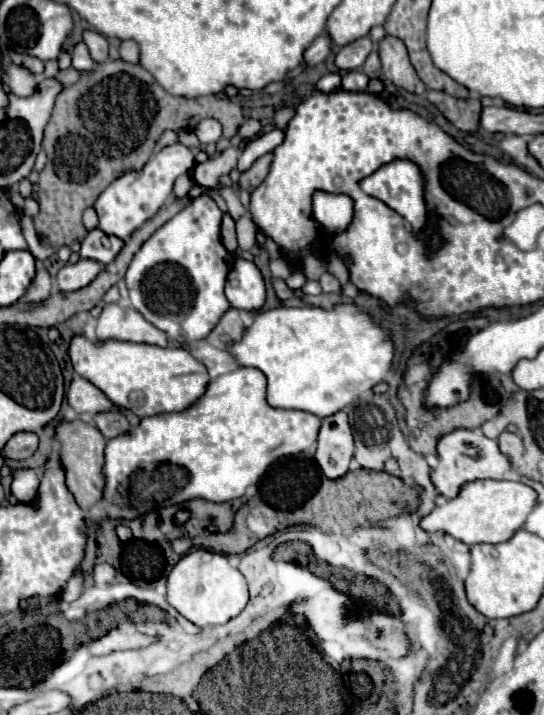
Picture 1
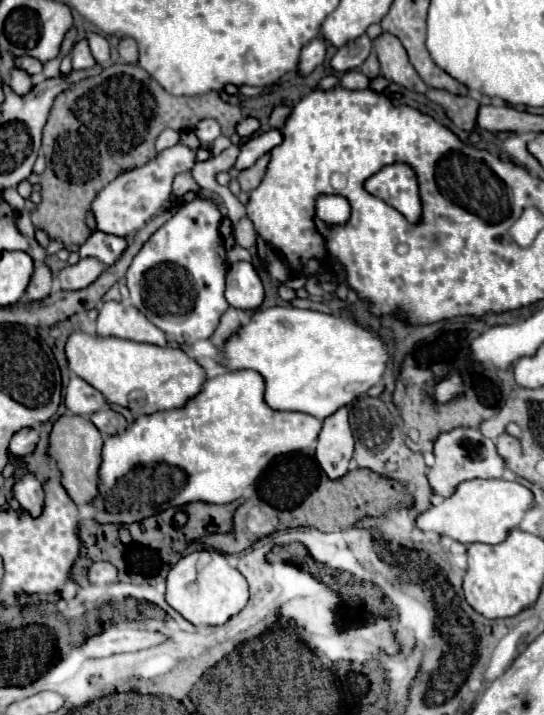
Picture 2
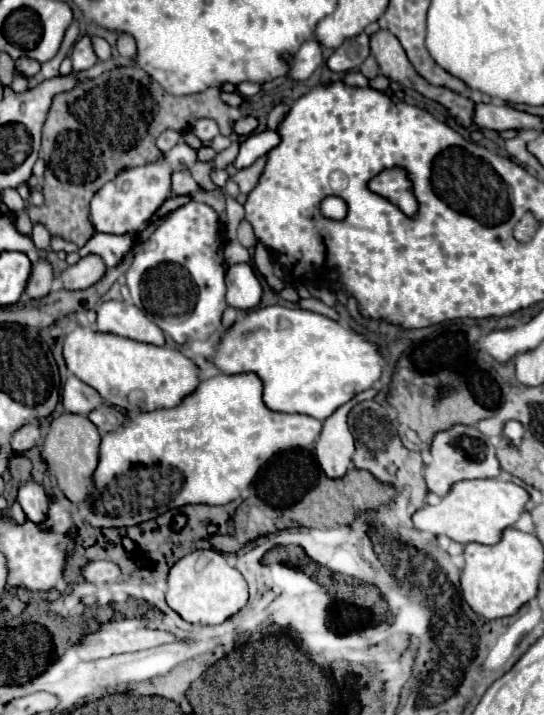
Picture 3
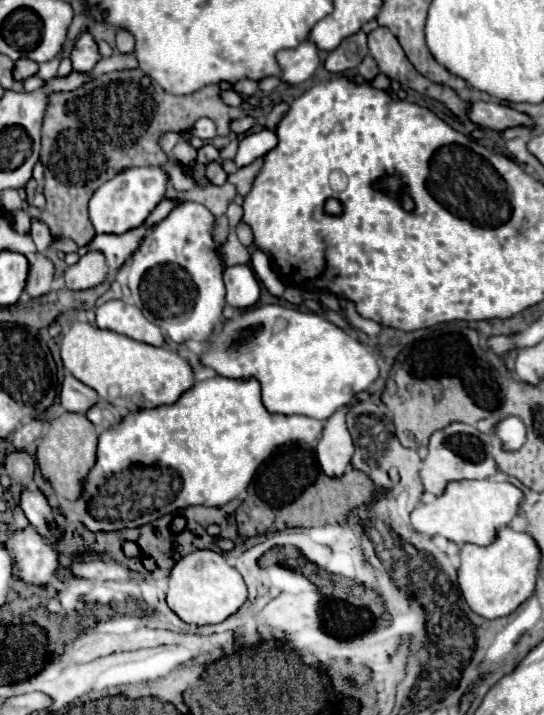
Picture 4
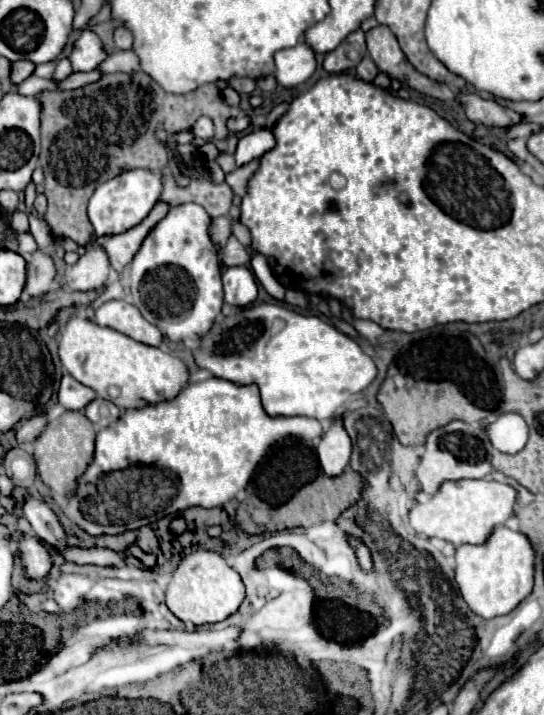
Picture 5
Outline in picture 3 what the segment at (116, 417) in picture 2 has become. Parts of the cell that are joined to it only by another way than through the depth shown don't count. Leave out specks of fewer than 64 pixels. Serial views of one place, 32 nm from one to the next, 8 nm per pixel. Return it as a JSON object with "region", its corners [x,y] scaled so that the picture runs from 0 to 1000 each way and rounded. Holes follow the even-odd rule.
{"region":[[[202,568],[176,571],[176,576],[165,576],[162,585],[173,590],[173,596],[184,601],[184,607],[210,604],[210,601],[224,599],[224,593],[228,593],[228,587],[232,587],[221,576],[213,576],[213,573],[202,571]]]}

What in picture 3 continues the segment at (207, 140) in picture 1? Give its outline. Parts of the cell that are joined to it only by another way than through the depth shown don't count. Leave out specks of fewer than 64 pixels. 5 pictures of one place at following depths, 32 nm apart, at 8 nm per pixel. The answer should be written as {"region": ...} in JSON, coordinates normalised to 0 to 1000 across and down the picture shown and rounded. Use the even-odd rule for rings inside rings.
{"region":[[[371,165],[371,168],[364,168],[360,171],[360,176],[357,176],[357,182],[353,182],[368,196],[371,196],[371,201],[386,201],[401,187],[404,187],[404,182],[401,182],[401,173],[393,171],[393,168],[382,168],[382,165]]]}

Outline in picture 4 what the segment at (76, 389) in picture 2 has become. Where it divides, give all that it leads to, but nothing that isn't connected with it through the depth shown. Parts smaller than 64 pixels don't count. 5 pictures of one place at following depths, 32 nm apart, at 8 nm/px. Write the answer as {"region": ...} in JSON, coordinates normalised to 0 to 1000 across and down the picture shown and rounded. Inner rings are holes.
{"region":[[[121,523],[121,531],[110,545],[110,565],[125,576],[143,576],[158,579],[173,565],[180,565],[180,551],[165,540],[151,537],[143,529],[132,523]]]}

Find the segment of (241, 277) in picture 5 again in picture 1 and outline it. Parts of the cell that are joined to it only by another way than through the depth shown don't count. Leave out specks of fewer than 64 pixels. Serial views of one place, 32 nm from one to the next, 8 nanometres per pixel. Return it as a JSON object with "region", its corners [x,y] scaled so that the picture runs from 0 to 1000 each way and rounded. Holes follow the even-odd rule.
{"region":[[[438,361],[415,389],[415,417],[438,434],[471,436],[489,422],[485,386],[467,366]]]}

